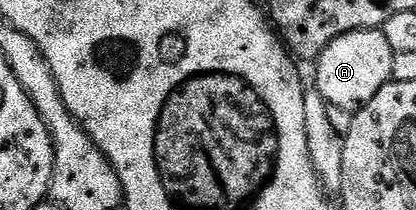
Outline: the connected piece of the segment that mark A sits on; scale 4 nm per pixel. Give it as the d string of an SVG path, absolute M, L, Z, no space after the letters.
M361 29L348 35L340 35L340 39L330 43L318 56L318 70L314 73L313 84L327 105L357 111L367 105L392 80L394 54L382 29Z

